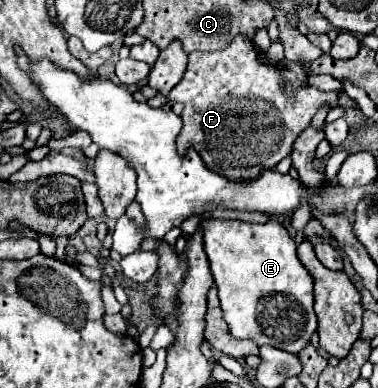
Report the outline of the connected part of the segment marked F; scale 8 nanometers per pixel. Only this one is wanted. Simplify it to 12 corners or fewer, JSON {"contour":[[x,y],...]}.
{"contour":[[245,34],[191,52],[167,94],[185,104],[177,152],[233,182],[293,150],[323,104],[285,94]]}

